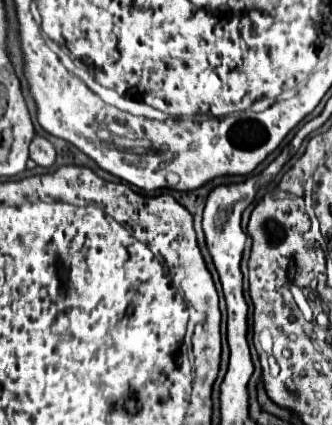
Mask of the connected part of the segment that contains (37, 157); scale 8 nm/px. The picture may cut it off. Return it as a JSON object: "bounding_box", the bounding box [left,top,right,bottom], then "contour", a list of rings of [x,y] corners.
{"bounding_box":[30,135,56,167],"contour":[[[36,135],[30,143],[30,159],[40,167],[50,167],[56,159],[56,151],[48,139]]]}

